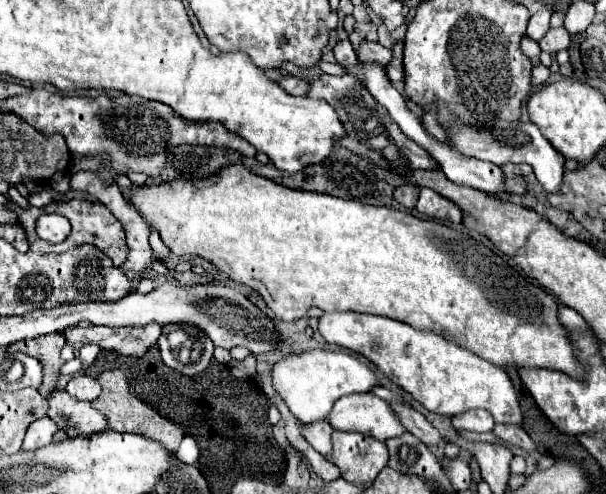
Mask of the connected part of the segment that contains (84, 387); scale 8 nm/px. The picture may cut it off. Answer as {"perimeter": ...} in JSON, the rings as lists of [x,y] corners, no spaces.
{"perimeter":[[[76,374],[76,376],[66,384],[66,392],[68,392],[70,396],[78,398],[78,400],[92,402],[94,398],[100,396],[102,388],[100,388],[100,384],[98,384],[94,378],[90,378],[90,376],[86,376],[86,374]]]}

